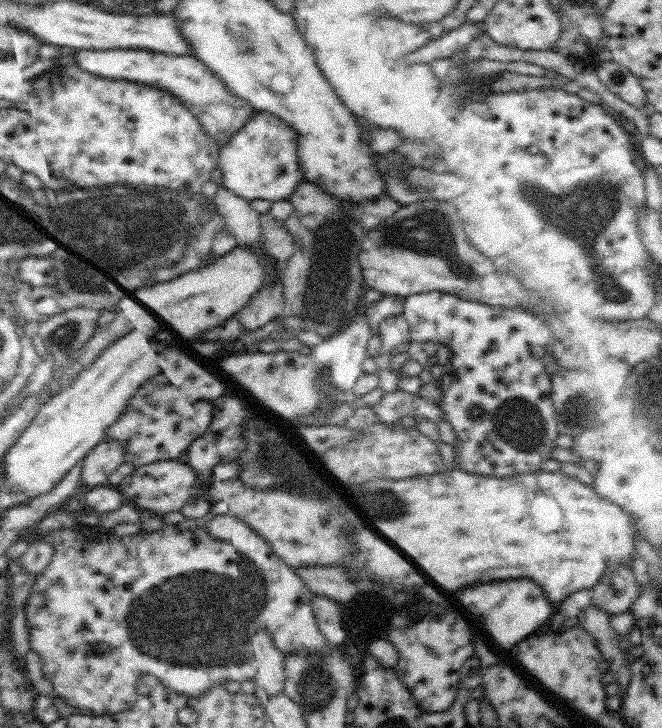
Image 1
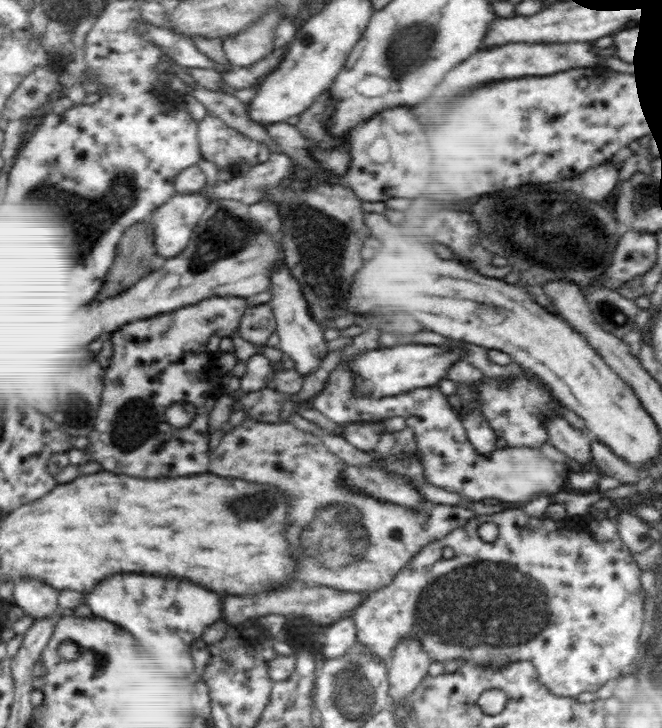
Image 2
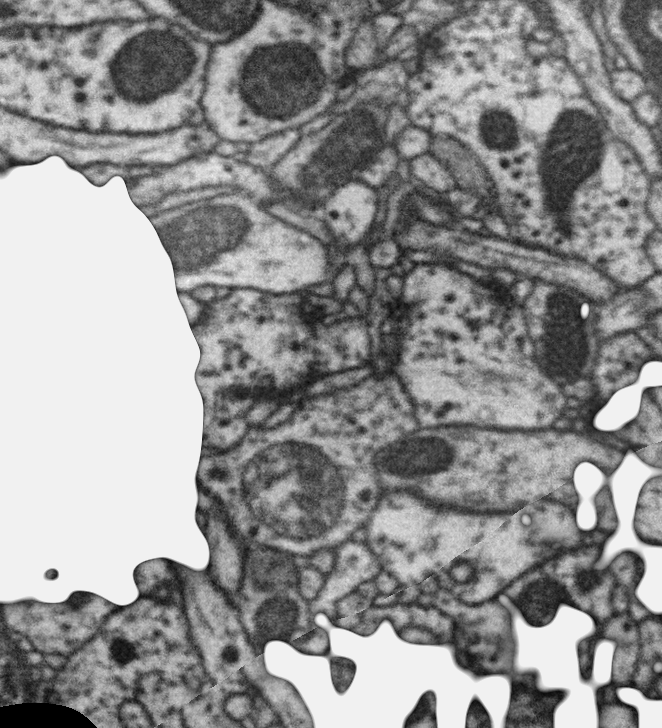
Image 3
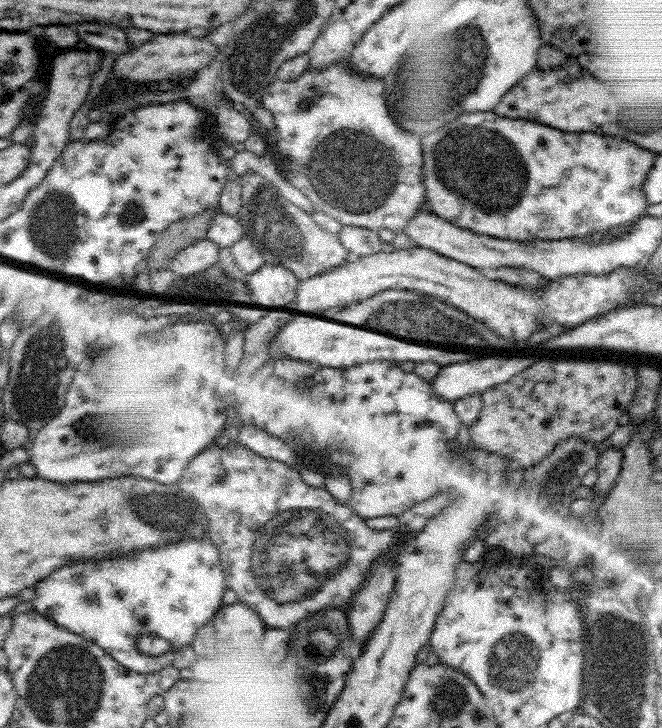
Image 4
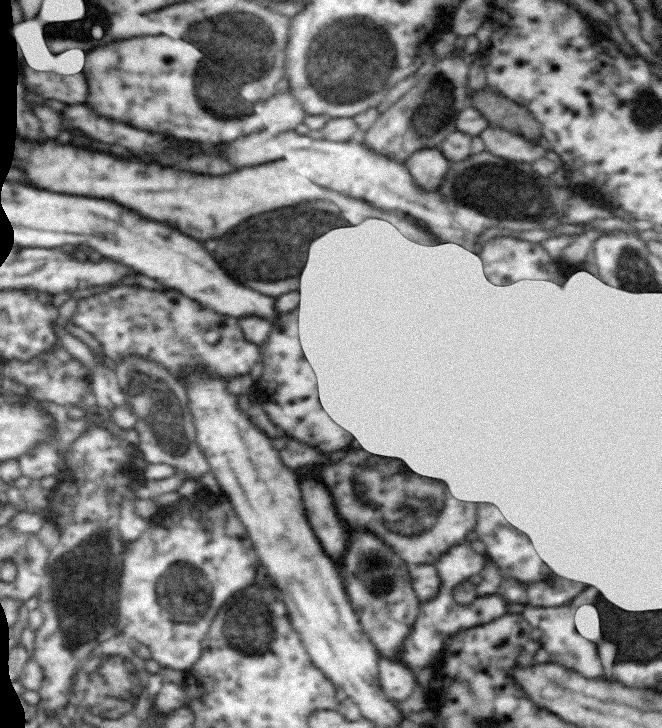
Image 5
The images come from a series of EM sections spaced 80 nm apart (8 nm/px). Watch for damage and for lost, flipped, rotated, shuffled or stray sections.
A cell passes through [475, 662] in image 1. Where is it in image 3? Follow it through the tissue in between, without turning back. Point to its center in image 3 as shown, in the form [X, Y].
[427, 714]

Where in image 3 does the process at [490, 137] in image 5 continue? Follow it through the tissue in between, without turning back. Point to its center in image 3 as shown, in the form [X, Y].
[429, 169]

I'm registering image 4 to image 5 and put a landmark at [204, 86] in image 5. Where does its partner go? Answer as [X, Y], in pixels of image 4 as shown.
[521, 181]

